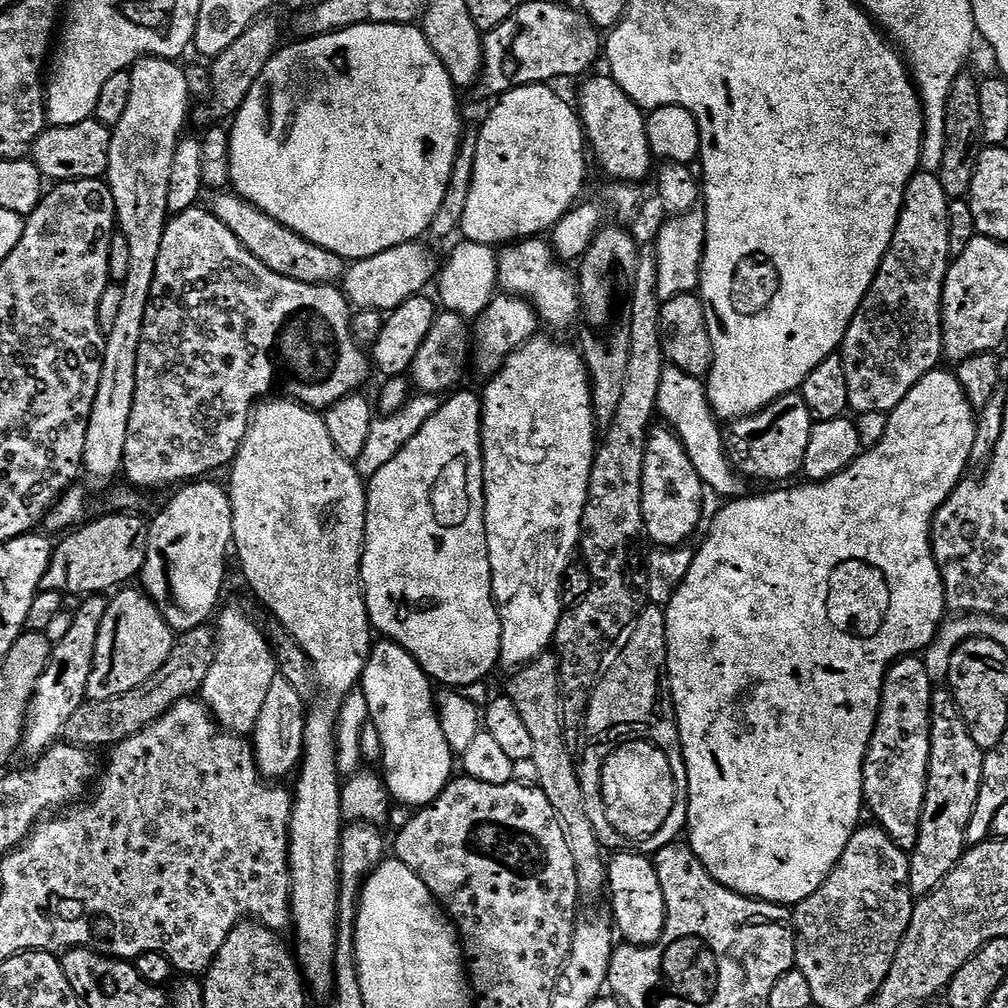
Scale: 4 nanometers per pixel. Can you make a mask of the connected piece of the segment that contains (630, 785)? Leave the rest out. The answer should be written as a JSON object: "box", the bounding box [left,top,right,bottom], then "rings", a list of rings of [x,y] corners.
{"box":[600,739,686,841],"rings":[[[642,739],[618,744],[609,756],[603,757],[600,795],[609,824],[629,841],[654,840],[662,835],[686,798],[674,778],[674,770],[670,770],[670,758],[657,744]]]}

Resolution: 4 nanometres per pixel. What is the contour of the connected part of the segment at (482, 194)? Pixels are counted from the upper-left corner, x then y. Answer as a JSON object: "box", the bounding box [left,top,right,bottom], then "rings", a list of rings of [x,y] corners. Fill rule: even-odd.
{"box":[459,84,586,246],"rings":[[[527,84],[521,88],[511,88],[495,101],[492,113],[484,120],[484,125],[478,128],[480,137],[478,138],[478,150],[474,158],[474,182],[470,186],[470,199],[466,202],[466,214],[462,214],[462,222],[459,231],[463,239],[479,244],[490,244],[493,246],[507,246],[517,240],[527,240],[539,237],[541,234],[551,233],[556,223],[572,208],[575,208],[581,199],[580,191],[584,188],[584,152],[586,156],[586,137],[584,135],[584,125],[575,107],[572,108],[555,92],[555,87],[548,84]]]}

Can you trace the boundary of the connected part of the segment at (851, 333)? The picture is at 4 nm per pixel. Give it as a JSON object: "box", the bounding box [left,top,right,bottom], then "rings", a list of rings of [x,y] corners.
{"box":[842,171,950,413],"rings":[[[919,171],[915,172],[910,178],[910,182],[904,188],[904,201],[902,202],[902,210],[898,218],[898,226],[894,230],[894,238],[890,242],[890,246],[886,250],[886,254],[880,263],[878,274],[874,278],[874,282],[870,286],[870,290],[866,294],[866,298],[862,302],[862,306],[858,306],[858,310],[854,314],[854,318],[850,322],[850,326],[844,335],[844,343],[842,345],[842,355],[844,357],[844,365],[846,366],[846,386],[850,390],[850,398],[848,399],[849,409],[853,413],[862,412],[893,412],[902,402],[902,398],[906,398],[906,394],[910,394],[910,390],[915,384],[922,379],[927,372],[937,371],[939,360],[944,356],[944,331],[942,330],[942,290],[944,289],[944,279],[948,273],[948,265],[950,257],[948,255],[948,206],[950,197],[946,194],[946,190],[942,190],[942,182],[939,175],[935,172]]]}

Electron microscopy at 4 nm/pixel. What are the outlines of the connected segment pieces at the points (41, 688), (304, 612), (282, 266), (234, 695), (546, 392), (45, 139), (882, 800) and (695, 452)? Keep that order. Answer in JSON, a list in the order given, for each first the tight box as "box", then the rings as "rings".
[{"box":[19,595,108,758],"rings":[[[89,595],[82,602],[80,612],[73,615],[70,630],[66,630],[66,634],[61,640],[53,643],[50,662],[46,666],[42,678],[38,678],[36,693],[32,696],[32,705],[28,707],[28,721],[24,723],[24,739],[20,742],[19,751],[25,752],[29,756],[28,758],[42,755],[47,748],[51,748],[53,744],[57,743],[63,737],[66,722],[70,722],[74,710],[78,710],[78,706],[84,704],[88,695],[90,670],[94,666],[94,650],[98,646],[98,630],[102,626],[102,618],[106,618],[107,609],[108,600],[103,595]]]},{"box":[226,398,374,996],"rings":[[[268,398],[263,401],[253,411],[252,413],[252,422],[248,426],[248,433],[246,434],[246,438],[242,442],[242,446],[238,450],[238,454],[236,455],[235,460],[232,461],[230,465],[230,473],[232,472],[232,477],[229,480],[226,480],[226,491],[228,497],[230,498],[230,502],[232,503],[232,542],[234,545],[234,556],[240,559],[240,568],[244,571],[244,580],[246,583],[252,587],[252,592],[257,596],[258,599],[261,600],[262,603],[265,604],[266,607],[269,608],[270,611],[276,615],[275,623],[279,625],[279,627],[287,630],[288,633],[292,636],[292,639],[298,642],[298,646],[302,646],[302,650],[306,650],[306,654],[309,658],[312,659],[313,664],[316,665],[316,678],[320,682],[320,691],[314,701],[314,703],[307,709],[306,712],[306,734],[304,735],[304,758],[300,761],[298,765],[298,771],[295,773],[294,781],[296,780],[296,788],[294,787],[294,795],[292,798],[292,817],[290,818],[290,826],[288,827],[288,869],[290,870],[290,878],[292,879],[292,922],[291,927],[293,929],[296,928],[296,948],[294,944],[294,952],[298,957],[299,967],[302,969],[302,975],[306,981],[307,987],[309,989],[312,988],[317,992],[318,995],[324,996],[333,991],[336,986],[336,971],[334,971],[334,960],[336,958],[336,931],[338,930],[338,914],[340,913],[340,833],[342,831],[342,825],[345,823],[344,812],[340,809],[340,790],[342,787],[342,773],[340,767],[338,766],[338,762],[336,761],[336,723],[340,718],[340,707],[342,706],[342,702],[344,701],[345,696],[347,696],[350,689],[357,687],[361,683],[364,668],[368,665],[368,656],[371,654],[374,647],[374,639],[372,640],[372,636],[374,637],[374,629],[372,626],[372,619],[368,617],[368,607],[366,606],[366,602],[364,601],[364,585],[360,582],[360,559],[362,558],[362,554],[364,553],[364,531],[366,530],[366,502],[368,501],[368,494],[366,491],[366,484],[363,479],[361,479],[359,473],[356,472],[355,463],[351,460],[347,460],[346,458],[342,458],[342,454],[338,454],[338,446],[334,446],[334,441],[330,438],[330,433],[326,430],[326,422],[324,421],[323,415],[319,411],[313,410],[311,408],[305,408],[302,404],[297,404],[295,400],[291,398]]]},{"box":[210,190,346,285],"rings":[[[224,190],[219,193],[220,196],[213,204],[210,204],[210,210],[258,258],[258,262],[265,264],[274,274],[282,274],[282,278],[294,278],[294,282],[303,284],[331,284],[339,285],[343,281],[346,271],[346,261],[338,254],[302,238],[294,230],[290,230],[282,222],[270,218],[260,208],[255,208],[248,200],[244,200],[236,195],[235,191]]]},{"box":[202,604,278,738],"rings":[[[232,604],[229,608],[221,607],[218,612],[218,620],[220,616],[220,632],[218,628],[218,639],[214,644],[214,655],[212,658],[212,664],[208,667],[208,673],[204,679],[204,687],[202,689],[202,699],[205,704],[208,705],[208,711],[211,712],[212,716],[215,718],[216,723],[224,729],[225,732],[230,732],[234,736],[243,736],[245,738],[251,737],[252,733],[256,731],[258,726],[258,714],[262,714],[262,705],[264,705],[265,699],[270,690],[271,684],[274,682],[274,678],[278,675],[276,671],[276,655],[272,652],[272,642],[267,631],[263,632],[260,629],[260,624],[243,608],[240,604]]]},{"box":[480,334,598,670],"rings":[[[538,334],[530,342],[526,342],[498,370],[498,374],[483,385],[480,402],[480,441],[482,442],[482,462],[484,463],[484,521],[486,522],[486,546],[490,554],[490,574],[492,575],[492,597],[496,600],[496,609],[500,615],[502,626],[502,642],[500,643],[500,664],[508,670],[519,670],[525,664],[545,655],[553,647],[558,630],[558,622],[562,615],[560,587],[564,585],[564,571],[573,559],[572,551],[577,551],[580,542],[580,523],[584,507],[588,501],[590,474],[596,461],[598,447],[598,425],[592,409],[592,383],[588,377],[588,367],[584,358],[575,347],[559,344],[544,334]]]},{"box":[30,118,112,182],"rings":[[[93,118],[74,126],[45,127],[43,134],[32,144],[30,158],[45,178],[52,182],[69,180],[99,180],[107,173],[112,133],[109,125]]]},{"box":[864,655,934,853],"rings":[[[919,655],[904,656],[888,669],[882,694],[880,713],[874,726],[872,741],[864,759],[864,803],[872,811],[871,819],[890,834],[890,838],[903,852],[911,853],[918,842],[922,806],[928,789],[928,763],[930,762],[930,710],[934,682]]]},{"box":[656,364,749,498],"rings":[[[673,364],[664,367],[658,385],[656,411],[659,419],[682,442],[690,462],[694,462],[694,470],[698,470],[698,478],[709,493],[717,492],[723,498],[739,498],[749,491],[749,481],[733,468],[726,454],[724,428],[712,409],[708,385],[701,377],[686,374],[686,370],[678,370]]]}]

